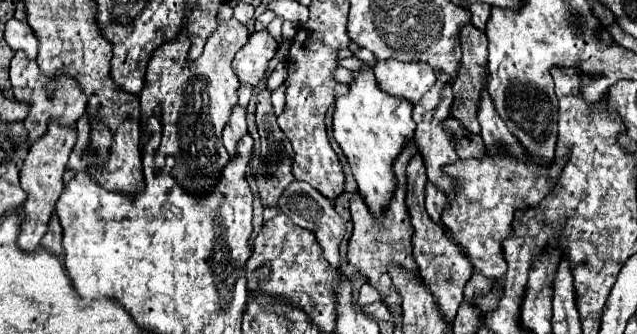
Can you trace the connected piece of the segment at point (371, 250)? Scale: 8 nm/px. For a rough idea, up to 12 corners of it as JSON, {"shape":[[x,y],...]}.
{"shape":[[405,167],[399,183],[387,219],[375,223],[363,197],[353,195],[353,235],[347,257],[389,301],[391,263],[419,277],[405,205]]}

